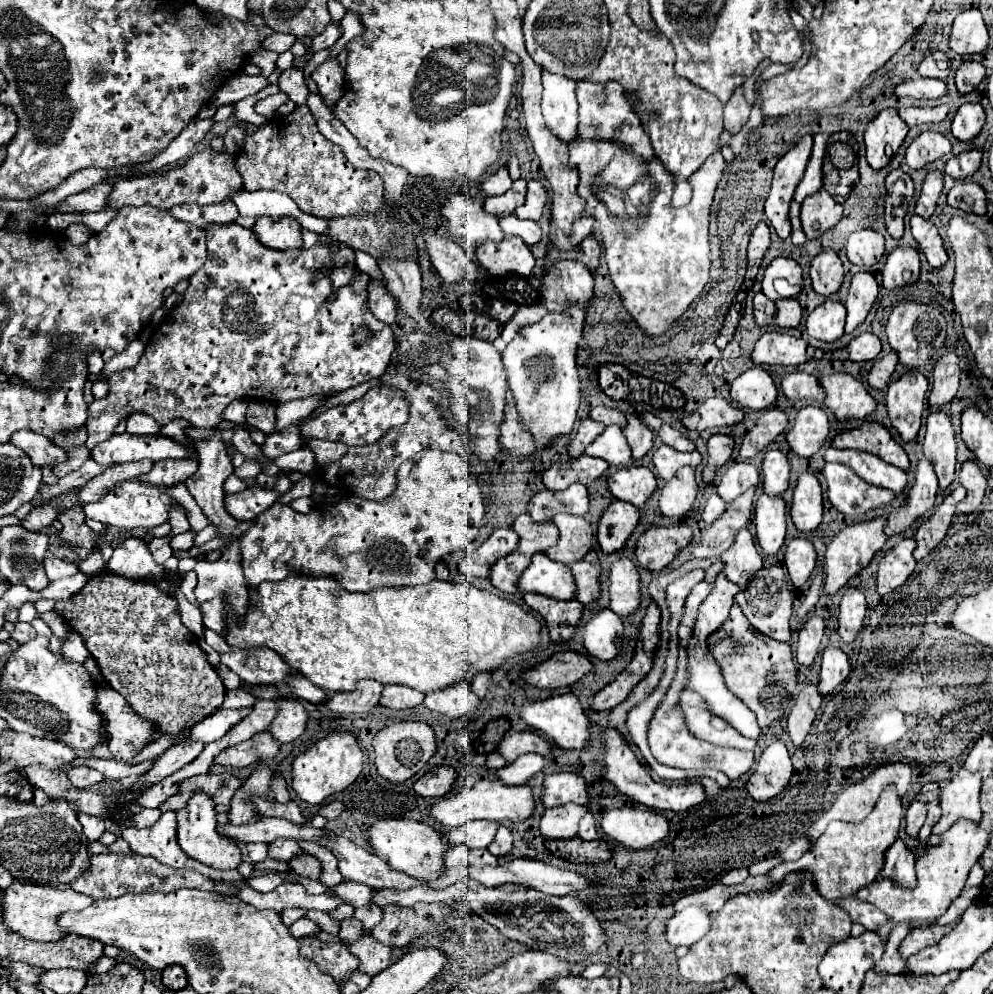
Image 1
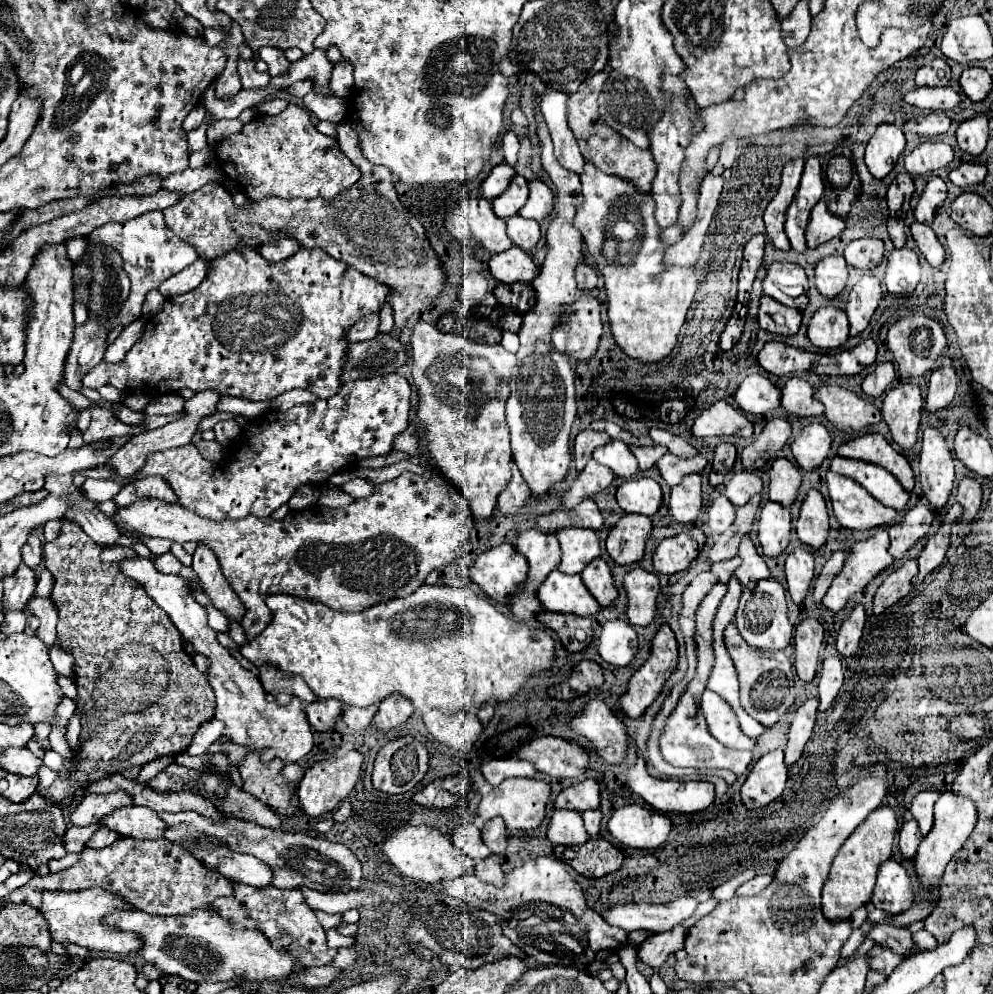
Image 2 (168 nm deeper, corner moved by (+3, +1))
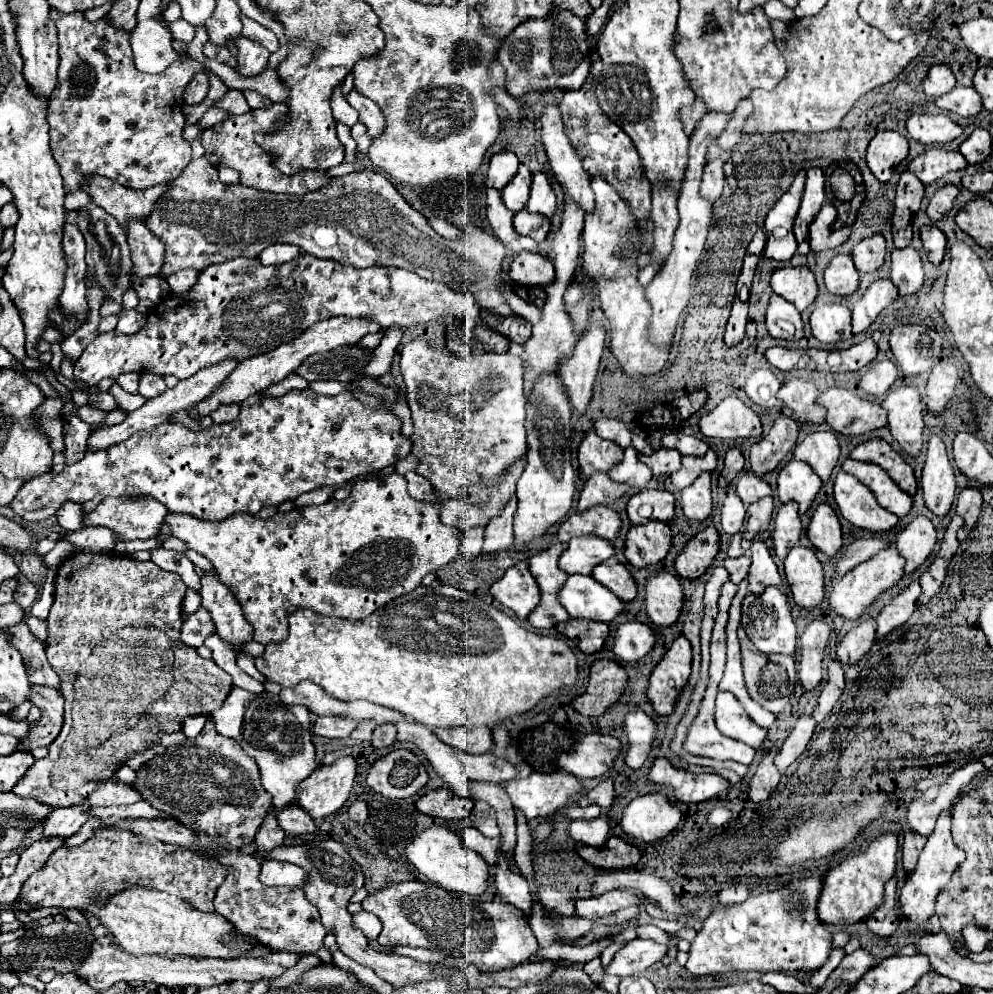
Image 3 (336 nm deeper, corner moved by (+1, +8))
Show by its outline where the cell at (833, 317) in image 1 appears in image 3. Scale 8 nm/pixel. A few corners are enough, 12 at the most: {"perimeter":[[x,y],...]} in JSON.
{"perimeter":[[824,304],[810,314],[814,338],[852,338],[850,310]]}

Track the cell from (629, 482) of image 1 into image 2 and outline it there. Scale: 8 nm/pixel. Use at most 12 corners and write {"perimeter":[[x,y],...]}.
{"perimeter":[[654,479],[624,481],[616,493],[624,513],[652,517],[662,507]]}

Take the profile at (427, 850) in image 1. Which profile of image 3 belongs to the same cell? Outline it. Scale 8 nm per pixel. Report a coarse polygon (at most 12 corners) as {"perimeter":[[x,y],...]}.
{"perimeter":[[446,826],[406,846],[420,874],[470,896],[486,890],[490,866]]}

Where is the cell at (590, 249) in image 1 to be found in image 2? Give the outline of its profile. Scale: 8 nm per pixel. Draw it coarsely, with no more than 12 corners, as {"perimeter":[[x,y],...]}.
{"perimeter":[[580,261],[576,269],[578,289],[590,293],[598,277],[590,265]]}

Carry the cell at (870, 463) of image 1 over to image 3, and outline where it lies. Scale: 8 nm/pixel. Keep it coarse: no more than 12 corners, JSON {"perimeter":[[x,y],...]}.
{"perimeter":[[846,458],[842,470],[874,492],[900,518],[910,512],[904,494],[876,464]]}

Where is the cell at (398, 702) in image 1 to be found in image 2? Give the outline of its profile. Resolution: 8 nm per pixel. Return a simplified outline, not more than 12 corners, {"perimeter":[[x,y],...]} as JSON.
{"perimeter":[[388,697],[378,705],[374,727],[394,729],[412,715],[404,697]]}

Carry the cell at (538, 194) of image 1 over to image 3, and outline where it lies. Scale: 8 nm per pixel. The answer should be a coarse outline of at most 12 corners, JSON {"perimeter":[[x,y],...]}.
{"perimeter":[[544,172],[532,178],[526,208],[550,218],[556,210],[556,194]]}

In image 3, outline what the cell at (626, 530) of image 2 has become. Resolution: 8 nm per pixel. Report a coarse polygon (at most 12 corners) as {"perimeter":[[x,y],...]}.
{"perimeter":[[664,522],[632,526],[624,556],[636,568],[660,562],[672,542]]}

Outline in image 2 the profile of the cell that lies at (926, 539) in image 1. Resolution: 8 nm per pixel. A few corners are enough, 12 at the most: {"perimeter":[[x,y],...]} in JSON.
{"perimeter":[[950,533],[928,539],[918,557],[920,573],[914,585],[942,563],[950,545]]}

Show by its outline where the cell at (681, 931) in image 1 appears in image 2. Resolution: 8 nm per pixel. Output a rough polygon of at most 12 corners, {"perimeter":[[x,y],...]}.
{"perimeter":[[682,925],[652,935],[638,947],[638,959],[658,973],[668,955],[684,949]]}

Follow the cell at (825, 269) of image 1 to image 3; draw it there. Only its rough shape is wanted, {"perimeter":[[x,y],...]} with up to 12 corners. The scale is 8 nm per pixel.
{"perimeter":[[848,254],[824,270],[826,288],[838,296],[856,292],[858,270]]}

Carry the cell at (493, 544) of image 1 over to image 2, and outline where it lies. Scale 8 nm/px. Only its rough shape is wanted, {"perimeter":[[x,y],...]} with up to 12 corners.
{"perimeter":[[506,543],[482,553],[472,581],[500,605],[526,583],[526,559]]}

